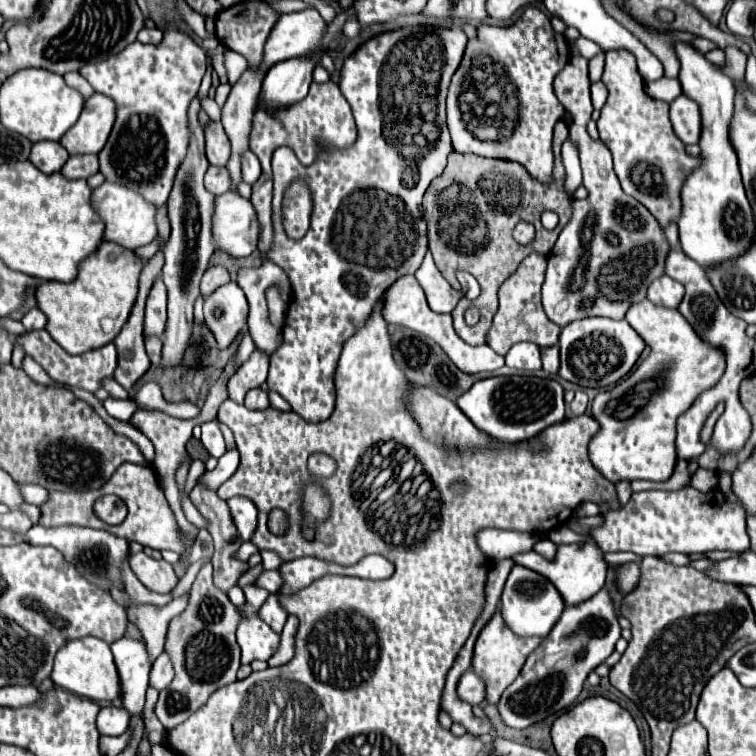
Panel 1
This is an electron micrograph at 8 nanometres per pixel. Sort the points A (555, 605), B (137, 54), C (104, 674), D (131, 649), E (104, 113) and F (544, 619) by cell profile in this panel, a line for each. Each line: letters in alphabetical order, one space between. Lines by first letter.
A F
B
C
D
E

